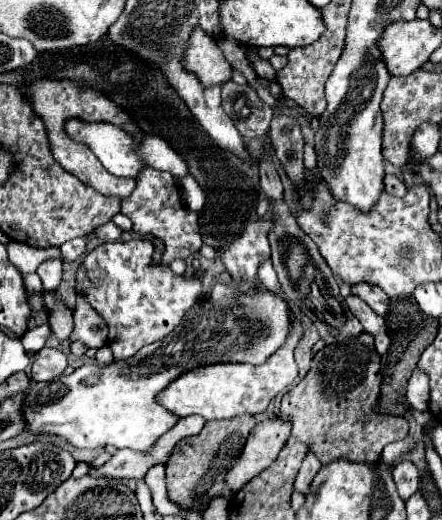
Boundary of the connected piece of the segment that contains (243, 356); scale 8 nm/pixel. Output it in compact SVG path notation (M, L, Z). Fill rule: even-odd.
M217 284L207 298L185 314L183 322L167 338L143 346L129 360L115 360L107 366L83 364L69 376L61 374L51 382L33 382L21 404L25 432L57 436L75 448L115 446L137 452L149 450L179 420L179 416L155 404L157 392L175 380L179 372L199 364L213 364L215 360L261 364L261 360L283 346L285 332L289 330L289 308L279 296L259 288L249 284ZM235 336L239 336L239 344L233 344Z

